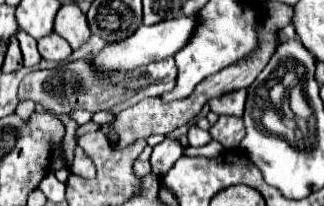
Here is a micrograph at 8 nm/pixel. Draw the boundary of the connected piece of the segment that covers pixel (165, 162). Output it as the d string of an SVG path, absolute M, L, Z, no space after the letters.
M165 138L159 146L153 148L151 154L151 172L155 176L163 176L183 154L183 148L177 140L169 140Z

